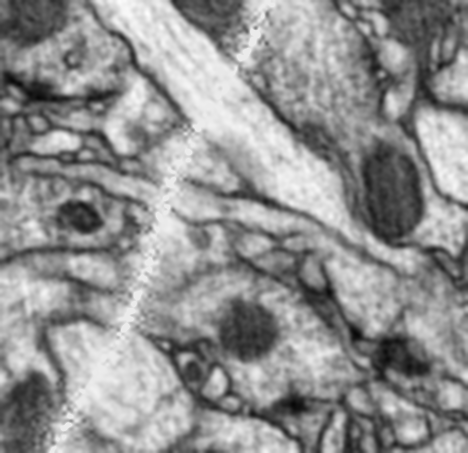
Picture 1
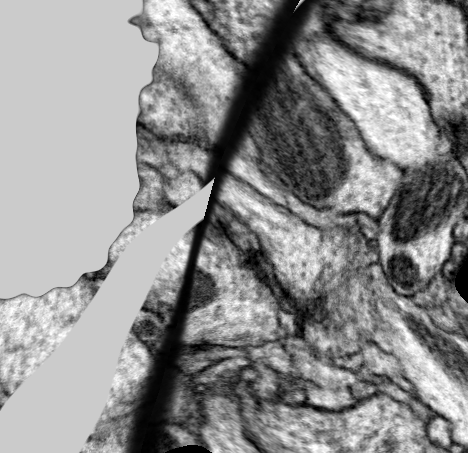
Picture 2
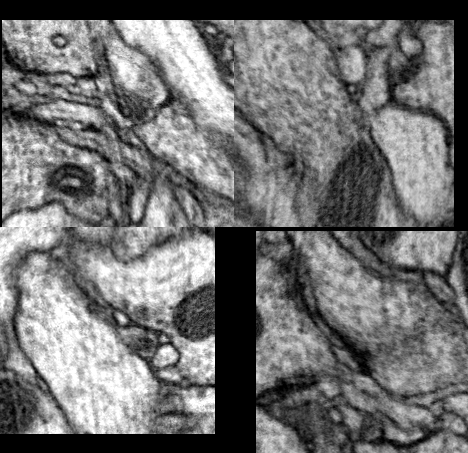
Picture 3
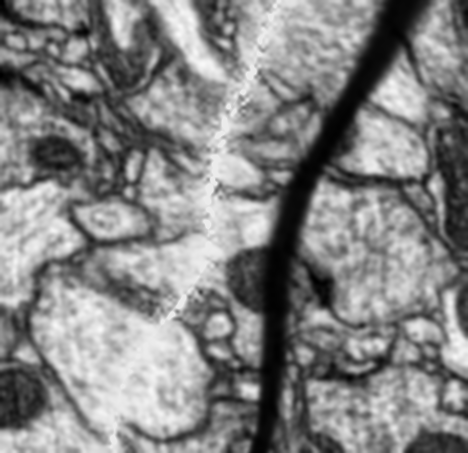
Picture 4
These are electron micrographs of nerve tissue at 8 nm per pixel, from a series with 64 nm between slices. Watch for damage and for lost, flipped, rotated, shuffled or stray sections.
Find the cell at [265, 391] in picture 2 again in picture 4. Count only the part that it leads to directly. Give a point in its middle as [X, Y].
[305, 355]

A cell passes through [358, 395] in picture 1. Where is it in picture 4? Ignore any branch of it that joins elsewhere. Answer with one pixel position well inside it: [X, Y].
[329, 341]

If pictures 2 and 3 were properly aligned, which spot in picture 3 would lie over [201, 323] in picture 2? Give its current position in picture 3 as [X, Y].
[264, 358]

